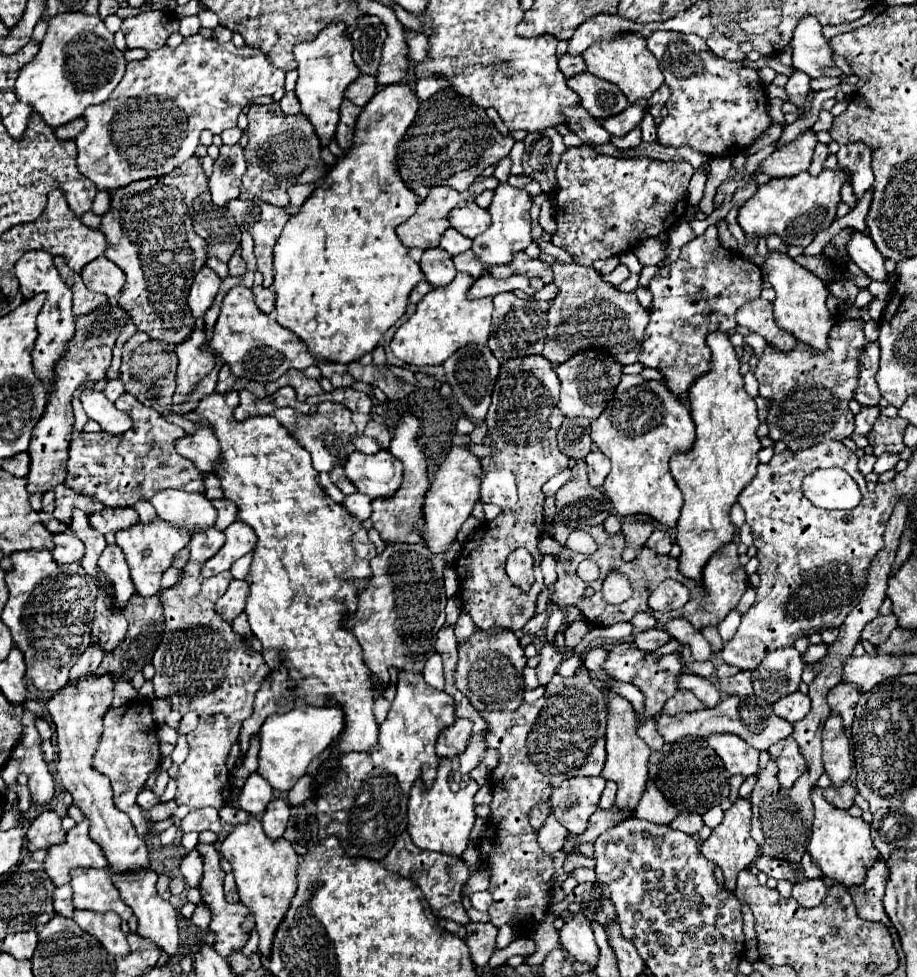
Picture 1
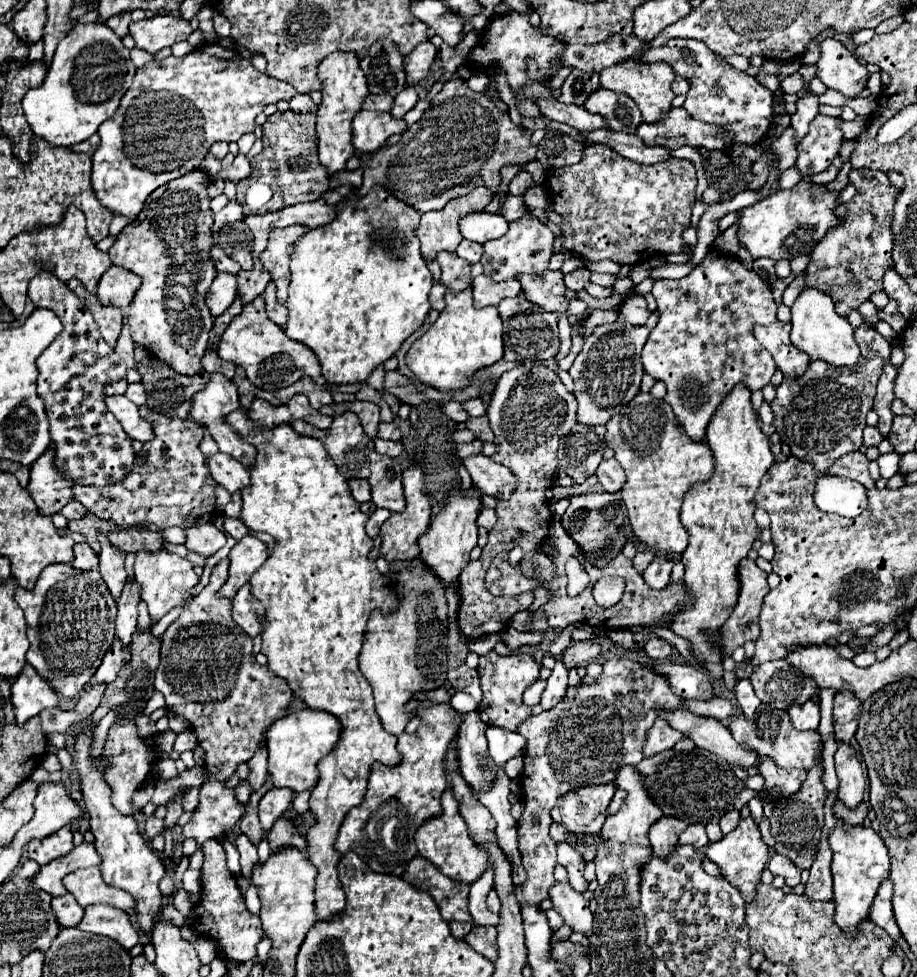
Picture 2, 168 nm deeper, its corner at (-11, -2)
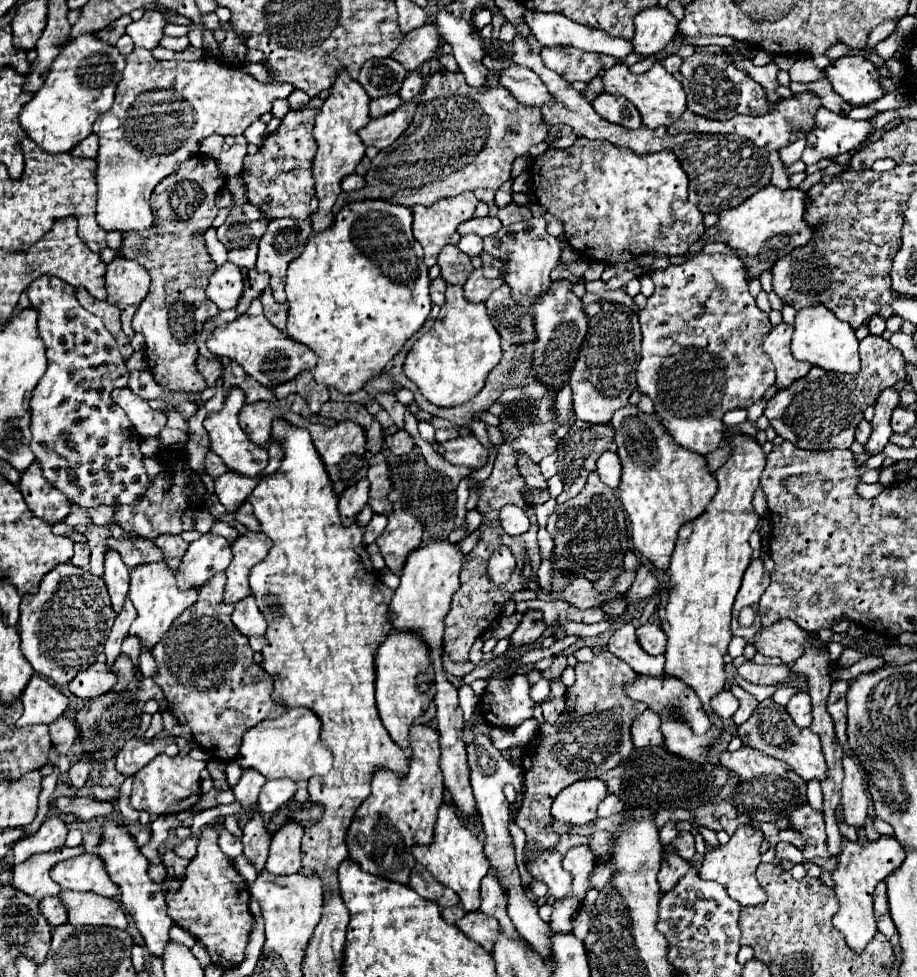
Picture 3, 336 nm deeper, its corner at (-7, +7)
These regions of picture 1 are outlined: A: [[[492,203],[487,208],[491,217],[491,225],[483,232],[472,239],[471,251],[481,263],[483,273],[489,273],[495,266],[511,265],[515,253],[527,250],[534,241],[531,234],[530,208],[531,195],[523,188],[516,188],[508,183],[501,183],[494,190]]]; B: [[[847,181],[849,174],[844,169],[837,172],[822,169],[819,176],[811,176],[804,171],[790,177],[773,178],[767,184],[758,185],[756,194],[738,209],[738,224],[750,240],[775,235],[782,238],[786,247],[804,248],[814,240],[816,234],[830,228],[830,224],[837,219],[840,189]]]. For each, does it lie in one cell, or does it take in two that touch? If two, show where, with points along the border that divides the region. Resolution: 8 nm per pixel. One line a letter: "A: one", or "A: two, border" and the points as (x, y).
A: one
B: one

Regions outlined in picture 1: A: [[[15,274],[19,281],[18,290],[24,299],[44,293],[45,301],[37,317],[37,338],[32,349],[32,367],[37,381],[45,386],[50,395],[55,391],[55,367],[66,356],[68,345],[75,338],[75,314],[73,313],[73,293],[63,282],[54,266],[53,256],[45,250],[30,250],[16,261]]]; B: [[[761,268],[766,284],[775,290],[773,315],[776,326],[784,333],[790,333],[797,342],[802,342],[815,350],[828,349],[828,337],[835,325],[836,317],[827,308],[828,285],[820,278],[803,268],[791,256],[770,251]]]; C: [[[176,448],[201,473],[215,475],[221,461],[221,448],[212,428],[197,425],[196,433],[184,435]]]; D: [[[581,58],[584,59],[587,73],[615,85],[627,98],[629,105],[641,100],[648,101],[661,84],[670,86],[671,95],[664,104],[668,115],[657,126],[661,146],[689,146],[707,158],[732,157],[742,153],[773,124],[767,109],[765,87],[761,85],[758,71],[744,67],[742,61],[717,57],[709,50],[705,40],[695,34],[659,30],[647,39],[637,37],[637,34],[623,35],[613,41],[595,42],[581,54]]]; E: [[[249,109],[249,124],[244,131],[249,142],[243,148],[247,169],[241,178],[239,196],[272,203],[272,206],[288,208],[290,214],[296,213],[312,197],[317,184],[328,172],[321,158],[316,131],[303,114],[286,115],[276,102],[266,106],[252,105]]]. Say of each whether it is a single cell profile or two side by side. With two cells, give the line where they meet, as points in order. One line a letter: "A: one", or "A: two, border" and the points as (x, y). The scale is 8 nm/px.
A: one
B: one
C: one
D: two, border (646, 39), (647, 49), (658, 62), (665, 82)
E: two, border (316, 184), (313, 182), (295, 183), (292, 185), (286, 191), (289, 197), (288, 207)

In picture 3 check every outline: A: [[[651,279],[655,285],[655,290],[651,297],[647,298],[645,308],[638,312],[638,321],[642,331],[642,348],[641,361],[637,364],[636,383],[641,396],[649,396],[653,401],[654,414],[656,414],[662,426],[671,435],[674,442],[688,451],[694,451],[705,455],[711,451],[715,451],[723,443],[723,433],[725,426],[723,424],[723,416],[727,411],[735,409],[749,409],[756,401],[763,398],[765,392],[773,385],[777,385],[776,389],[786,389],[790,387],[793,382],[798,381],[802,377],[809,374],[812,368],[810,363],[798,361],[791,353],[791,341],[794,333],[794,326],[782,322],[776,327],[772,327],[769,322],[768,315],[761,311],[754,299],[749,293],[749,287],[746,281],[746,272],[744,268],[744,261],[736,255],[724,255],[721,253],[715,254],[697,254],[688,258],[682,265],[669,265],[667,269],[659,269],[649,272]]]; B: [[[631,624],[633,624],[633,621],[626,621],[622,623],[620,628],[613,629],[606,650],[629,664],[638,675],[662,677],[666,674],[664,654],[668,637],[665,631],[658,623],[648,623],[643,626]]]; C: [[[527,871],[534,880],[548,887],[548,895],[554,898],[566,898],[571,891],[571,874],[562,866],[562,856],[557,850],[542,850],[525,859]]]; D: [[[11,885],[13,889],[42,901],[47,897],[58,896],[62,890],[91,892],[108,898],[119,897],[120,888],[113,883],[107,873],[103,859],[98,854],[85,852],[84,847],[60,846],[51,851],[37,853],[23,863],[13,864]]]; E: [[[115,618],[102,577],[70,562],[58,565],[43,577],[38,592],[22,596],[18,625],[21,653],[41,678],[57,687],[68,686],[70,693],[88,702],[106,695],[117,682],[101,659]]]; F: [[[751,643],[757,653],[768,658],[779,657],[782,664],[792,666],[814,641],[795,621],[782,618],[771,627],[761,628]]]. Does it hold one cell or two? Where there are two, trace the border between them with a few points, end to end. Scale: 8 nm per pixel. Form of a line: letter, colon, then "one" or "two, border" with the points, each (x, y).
A: two, border (772, 327), (764, 337), (762, 346), (774, 366), (775, 383)
B: two, border (637, 625), (635, 628), (636, 642), (649, 654), (663, 655)
C: one
D: two, border (84, 852), (60, 860), (50, 869), (49, 876), (62, 889)
E: two, border (100, 659), (93, 662), (85, 670), (81, 670), (68, 685)
F: one

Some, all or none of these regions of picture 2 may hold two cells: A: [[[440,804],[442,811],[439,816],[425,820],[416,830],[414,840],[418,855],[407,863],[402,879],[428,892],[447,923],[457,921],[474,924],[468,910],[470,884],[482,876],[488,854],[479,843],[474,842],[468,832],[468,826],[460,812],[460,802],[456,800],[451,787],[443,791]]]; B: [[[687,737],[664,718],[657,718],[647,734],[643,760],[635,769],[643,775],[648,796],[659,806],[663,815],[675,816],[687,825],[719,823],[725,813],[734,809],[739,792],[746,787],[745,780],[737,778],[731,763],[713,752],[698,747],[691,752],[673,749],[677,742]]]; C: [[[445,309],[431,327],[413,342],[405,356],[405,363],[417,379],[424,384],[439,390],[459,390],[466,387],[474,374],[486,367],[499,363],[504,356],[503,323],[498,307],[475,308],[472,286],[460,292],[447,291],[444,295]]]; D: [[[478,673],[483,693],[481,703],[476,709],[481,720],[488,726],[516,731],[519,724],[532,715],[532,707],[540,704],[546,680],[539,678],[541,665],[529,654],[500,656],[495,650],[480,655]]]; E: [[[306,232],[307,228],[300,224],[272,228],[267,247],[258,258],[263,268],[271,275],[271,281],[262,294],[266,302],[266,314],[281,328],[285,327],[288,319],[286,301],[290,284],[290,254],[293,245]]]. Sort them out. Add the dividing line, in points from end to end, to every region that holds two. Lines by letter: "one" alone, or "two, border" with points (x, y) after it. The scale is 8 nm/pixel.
A: two, border (418, 855), (420, 854), (428, 859), (449, 878), (469, 884)
B: two, border (672, 748), (658, 751), (644, 757)
C: one
D: two, border (538, 677), (523, 691), (523, 700), (531, 707)
E: two, border (271, 278), (275, 284), (276, 298), (285, 305)

